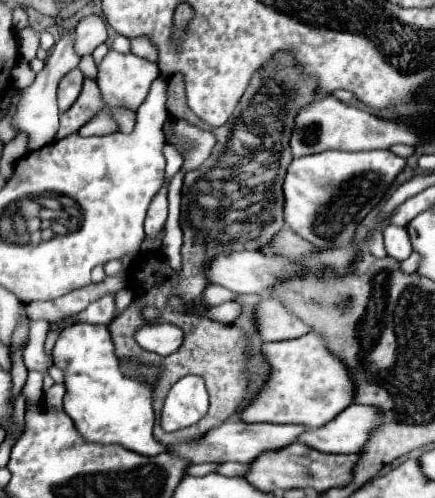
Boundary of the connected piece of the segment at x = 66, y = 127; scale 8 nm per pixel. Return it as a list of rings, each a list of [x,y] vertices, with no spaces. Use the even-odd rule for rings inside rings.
[[[85,79],[83,91],[77,97],[75,105],[61,115],[61,127],[57,131],[57,139],[63,139],[71,133],[77,133],[87,121],[91,121],[91,117],[95,117],[103,109],[105,109],[105,101],[101,97],[97,83],[93,79]]]

